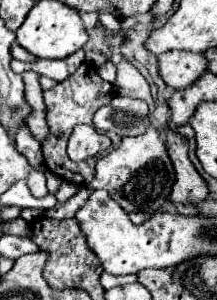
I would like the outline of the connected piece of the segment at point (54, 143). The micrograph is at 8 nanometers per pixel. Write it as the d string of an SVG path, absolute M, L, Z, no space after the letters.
M83 63L73 75L69 75L65 81L57 83L53 89L45 91L45 105L47 105L47 125L49 125L49 135L47 139L41 143L43 147L43 157L45 157L45 165L47 169L51 169L55 175L59 175L61 179L69 181L69 183L77 183L77 185L87 185L93 175L95 175L96 157L88 158L86 161L71 161L65 153L67 149L67 141L71 135L71 129L79 123L92 125L93 115L99 107L107 105L113 97L115 97L115 89L111 83L103 81L95 67L91 67L89 63Z

